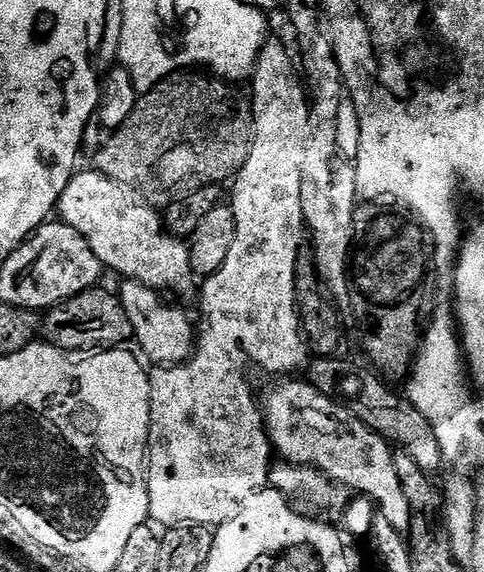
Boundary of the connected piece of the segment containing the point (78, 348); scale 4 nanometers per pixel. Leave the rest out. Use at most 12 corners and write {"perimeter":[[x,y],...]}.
{"perimeter":[[94,289],[43,315],[60,351],[117,349],[133,339],[120,298]]}

